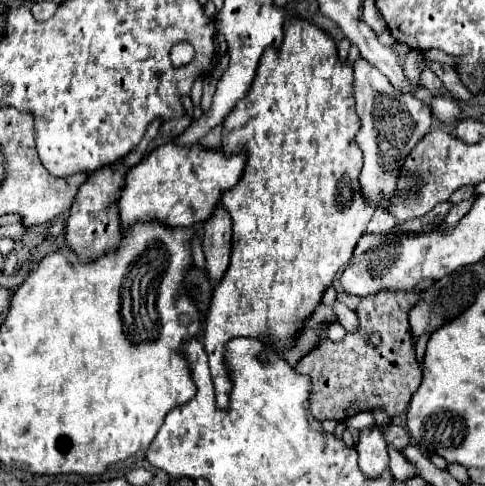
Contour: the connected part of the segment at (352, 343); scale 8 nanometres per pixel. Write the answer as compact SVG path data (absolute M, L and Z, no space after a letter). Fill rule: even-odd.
M413 289L401 294L377 294L359 302L355 314L359 318L359 330L347 332L343 340L321 340L311 352L307 352L295 366L299 374L307 374L313 380L311 412L315 420L343 422L357 412L385 412L389 418L397 418L409 406L411 394L421 384L421 364L415 358L415 344L409 326L409 312L419 302L421 290ZM377 334L381 342L373 346L369 336Z

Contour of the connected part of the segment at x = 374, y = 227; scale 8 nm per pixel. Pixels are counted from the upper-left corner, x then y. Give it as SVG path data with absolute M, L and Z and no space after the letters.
M375 210L369 226L367 226L367 232L373 232L373 234L387 234L391 230L395 230L397 222L395 218L389 214L389 212L383 212L383 210Z

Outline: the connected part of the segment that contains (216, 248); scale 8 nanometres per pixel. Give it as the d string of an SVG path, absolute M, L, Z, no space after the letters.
M221 204L203 224L203 252L209 276L221 282L231 260L231 216Z

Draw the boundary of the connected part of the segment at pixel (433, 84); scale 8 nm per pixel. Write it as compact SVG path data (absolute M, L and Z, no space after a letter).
M425 68L423 72L421 72L421 84L427 88L427 90L431 90L431 92L435 92L435 90L439 90L443 84L441 84L441 80L433 74L433 70L429 70L429 68Z

